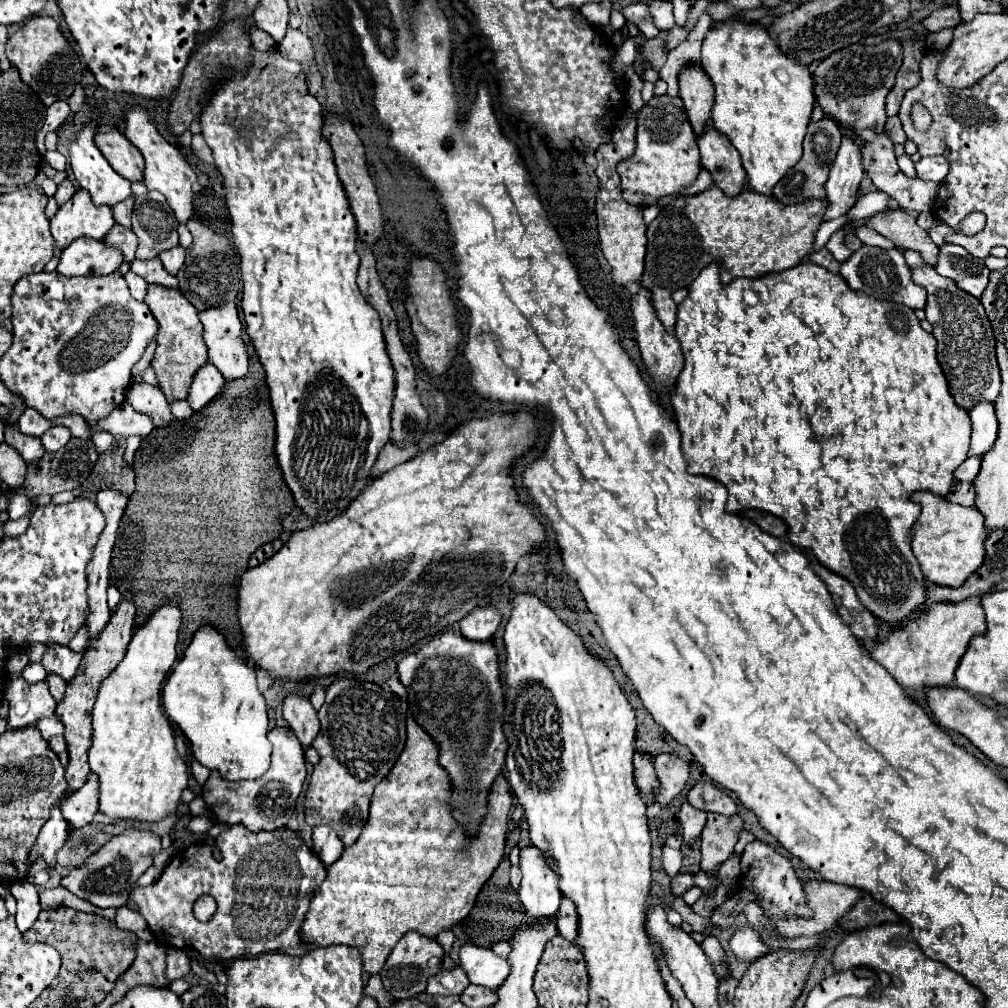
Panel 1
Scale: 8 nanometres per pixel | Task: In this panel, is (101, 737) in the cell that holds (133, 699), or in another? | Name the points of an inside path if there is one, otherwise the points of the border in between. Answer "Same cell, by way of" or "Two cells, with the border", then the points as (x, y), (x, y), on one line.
Same cell, by way of (113, 713)

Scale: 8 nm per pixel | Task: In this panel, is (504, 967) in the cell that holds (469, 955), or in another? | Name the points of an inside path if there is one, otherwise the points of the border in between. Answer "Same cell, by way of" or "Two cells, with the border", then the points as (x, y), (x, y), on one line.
Same cell, by way of (487, 959)

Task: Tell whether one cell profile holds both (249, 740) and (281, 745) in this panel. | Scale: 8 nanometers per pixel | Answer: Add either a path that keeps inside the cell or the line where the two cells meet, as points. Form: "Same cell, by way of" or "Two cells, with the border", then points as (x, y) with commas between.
Two cells, with the border (212, 771), (218, 770), (224, 778), (233, 782), (253, 780), (263, 776), (268, 771), (269, 761), (271, 760), (272, 745), (267, 737), (270, 728)

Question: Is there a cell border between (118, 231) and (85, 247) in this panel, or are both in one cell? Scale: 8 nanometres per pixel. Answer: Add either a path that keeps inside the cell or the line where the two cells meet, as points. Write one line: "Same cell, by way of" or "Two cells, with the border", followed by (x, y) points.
Two cells, with the border (104, 241), (104, 244), (106, 244), (106, 246), (117, 248), (121, 252), (121, 255), (124, 257), (125, 261)

